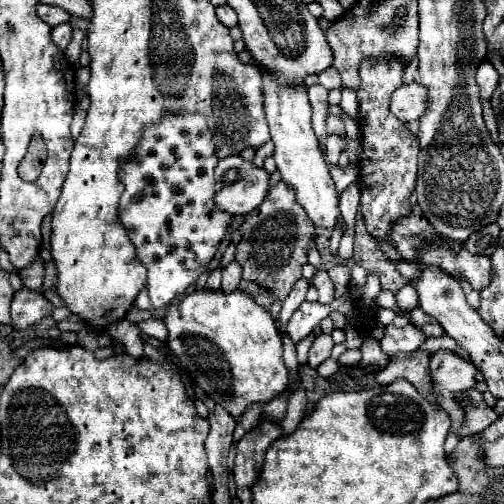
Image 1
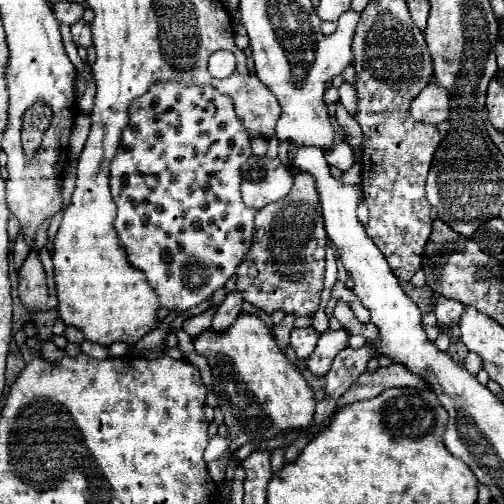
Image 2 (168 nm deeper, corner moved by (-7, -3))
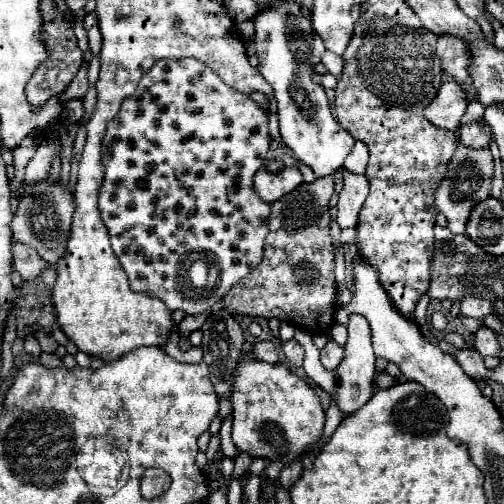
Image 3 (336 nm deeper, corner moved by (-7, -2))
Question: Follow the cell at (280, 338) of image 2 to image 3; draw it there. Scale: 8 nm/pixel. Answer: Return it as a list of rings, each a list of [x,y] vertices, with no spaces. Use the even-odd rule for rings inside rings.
[[[266,340],[266,342],[256,342],[252,346],[252,354],[262,360],[262,362],[268,362],[268,364],[276,364],[278,362],[278,352],[276,352],[276,346],[274,342]]]

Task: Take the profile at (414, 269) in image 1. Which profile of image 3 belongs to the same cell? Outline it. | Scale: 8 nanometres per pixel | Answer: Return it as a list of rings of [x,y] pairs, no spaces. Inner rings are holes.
[[[466,296],[462,300],[462,308],[460,312],[464,316],[474,316],[474,318],[484,318],[484,316],[492,316],[496,314],[496,308],[492,306],[492,302],[488,302],[482,296]]]

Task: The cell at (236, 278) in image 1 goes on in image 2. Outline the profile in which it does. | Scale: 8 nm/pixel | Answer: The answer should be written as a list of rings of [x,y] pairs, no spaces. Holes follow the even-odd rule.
[[[240,291],[228,293],[226,299],[222,301],[222,305],[218,307],[210,329],[212,331],[224,331],[224,329],[228,329],[236,321],[240,309],[242,309],[242,295],[240,295]]]

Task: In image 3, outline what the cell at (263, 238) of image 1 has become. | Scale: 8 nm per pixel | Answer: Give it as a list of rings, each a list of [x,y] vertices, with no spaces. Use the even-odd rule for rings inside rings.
[[[318,178],[312,184],[300,184],[292,194],[276,200],[268,218],[268,238],[264,258],[232,292],[226,294],[222,306],[232,316],[278,318],[296,324],[308,334],[326,334],[336,314],[336,280],[334,280],[334,240],[330,236],[330,198],[334,194],[334,178]]]

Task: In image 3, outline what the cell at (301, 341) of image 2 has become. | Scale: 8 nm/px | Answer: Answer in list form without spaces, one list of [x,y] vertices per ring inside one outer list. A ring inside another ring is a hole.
[[[288,340],[288,342],[282,342],[282,352],[286,356],[286,360],[294,366],[302,366],[302,360],[304,360],[304,348],[296,342],[296,340]]]

